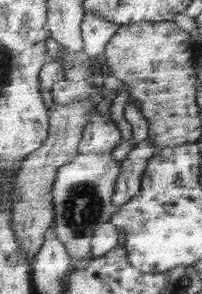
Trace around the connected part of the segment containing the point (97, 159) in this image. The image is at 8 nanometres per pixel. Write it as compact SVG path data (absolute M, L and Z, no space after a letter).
M91 153L79 154L73 161L59 168L57 179L54 185L54 208L55 223L54 229L59 241L65 245L72 260L73 271L77 269L75 264L89 261L92 253L92 241L96 229L110 221L117 207L114 205L113 196L115 195L115 184L122 170L122 161L116 161L110 153Z

